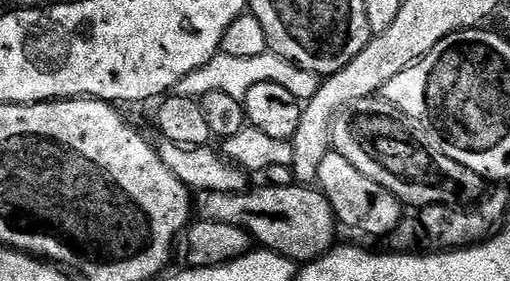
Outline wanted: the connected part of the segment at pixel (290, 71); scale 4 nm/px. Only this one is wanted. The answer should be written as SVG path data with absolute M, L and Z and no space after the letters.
M218 53L202 69L194 69L174 88L175 94L182 97L201 97L206 93L226 93L227 96L243 101L246 93L254 89L254 85L274 81L274 85L286 85L290 93L301 101L314 97L314 93L320 88L321 76L315 75L313 71L302 69L290 61L286 61L281 55L267 54L262 57L230 57L229 55Z

